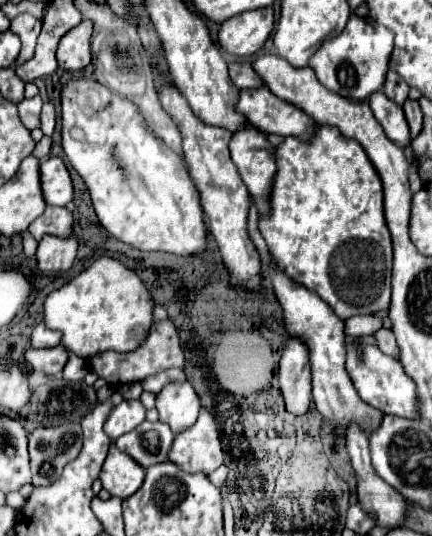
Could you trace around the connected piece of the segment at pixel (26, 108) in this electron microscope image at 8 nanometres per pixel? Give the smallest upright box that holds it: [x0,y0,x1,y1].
[16,95,42,129]

